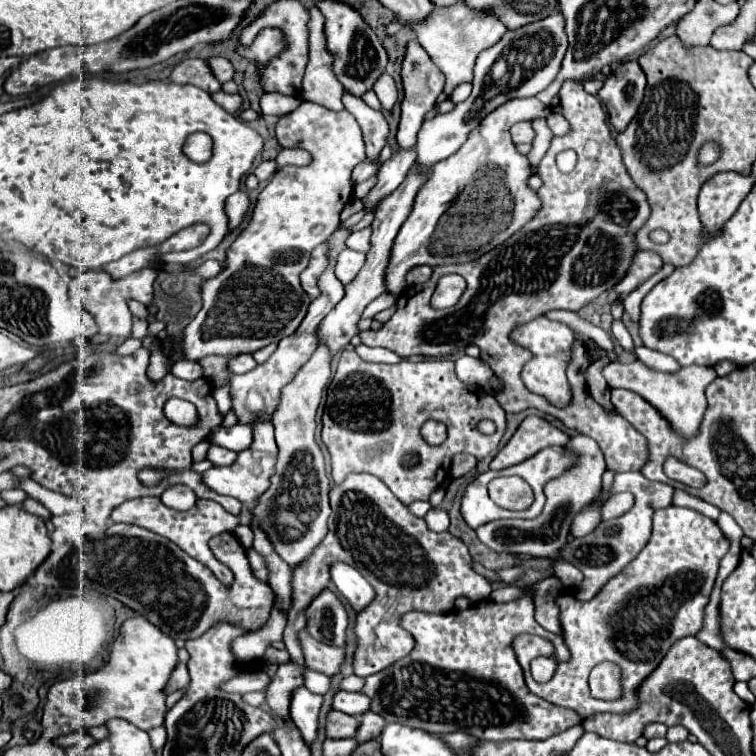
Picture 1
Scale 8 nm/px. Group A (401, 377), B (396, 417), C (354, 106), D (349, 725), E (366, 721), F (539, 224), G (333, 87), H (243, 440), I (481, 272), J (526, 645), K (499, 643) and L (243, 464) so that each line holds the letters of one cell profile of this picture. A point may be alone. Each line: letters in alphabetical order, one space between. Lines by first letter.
A B
C
D
E
F I
G
H
J
K
L

